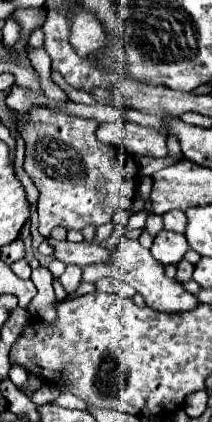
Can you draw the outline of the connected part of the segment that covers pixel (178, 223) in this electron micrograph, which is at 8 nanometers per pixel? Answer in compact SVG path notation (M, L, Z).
M167 211L163 215L163 223L165 223L165 229L183 233L185 231L185 225L187 225L187 217L185 217L183 211Z

